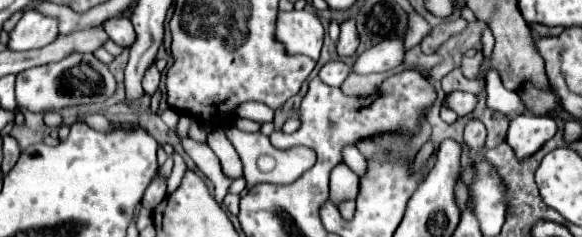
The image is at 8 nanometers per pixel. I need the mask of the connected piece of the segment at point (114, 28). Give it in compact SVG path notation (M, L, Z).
M119 16L119 18L109 18L103 22L103 28L109 36L109 40L113 40L115 44L127 48L135 42L135 30L133 30L133 24L129 18L125 16Z

